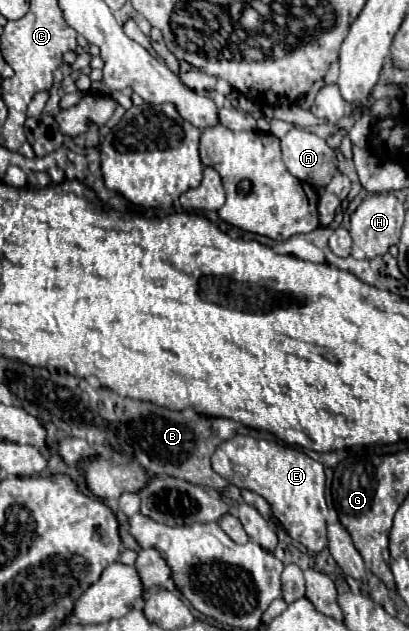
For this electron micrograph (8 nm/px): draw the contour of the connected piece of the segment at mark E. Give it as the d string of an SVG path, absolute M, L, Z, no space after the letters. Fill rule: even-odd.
M235 435L223 441L211 455L211 467L217 475L225 477L239 489L249 489L261 495L273 515L279 519L291 539L299 541L311 553L327 547L325 535L325 471L323 465L303 451L267 439L255 439L249 435Z

